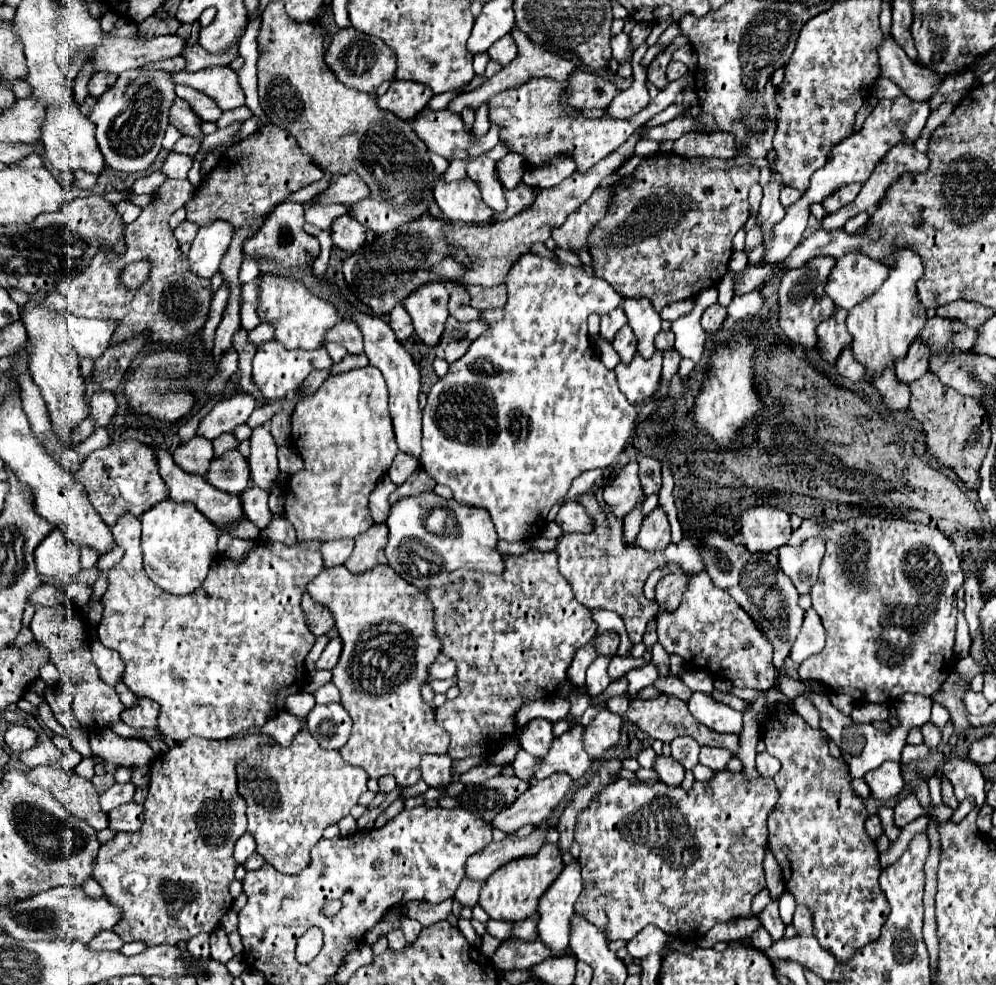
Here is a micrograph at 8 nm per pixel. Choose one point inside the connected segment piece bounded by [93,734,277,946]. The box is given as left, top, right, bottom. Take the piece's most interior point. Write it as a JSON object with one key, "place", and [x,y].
{"place":[170,878]}

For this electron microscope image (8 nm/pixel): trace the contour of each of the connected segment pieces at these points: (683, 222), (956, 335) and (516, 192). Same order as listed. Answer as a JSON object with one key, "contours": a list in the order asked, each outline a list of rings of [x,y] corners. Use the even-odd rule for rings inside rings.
{"contours":[[[[659,152],[657,156],[647,158],[635,168],[635,182],[629,186],[617,186],[609,214],[593,228],[589,236],[589,252],[595,274],[607,280],[623,298],[649,298],[657,312],[661,312],[661,308],[667,304],[697,296],[701,290],[717,286],[727,274],[727,262],[733,254],[731,240],[749,218],[747,194],[757,182],[759,170],[753,166],[713,170],[701,164],[691,164],[673,152]],[[677,198],[681,208],[687,206],[685,212],[681,212],[681,208],[675,210]]],[[[961,320],[953,324],[953,344],[959,350],[970,350],[977,338],[975,328],[967,328]]],[[[519,182],[513,190],[507,190],[507,188],[503,188],[503,190],[505,190],[505,198],[507,198],[507,208],[505,208],[505,214],[493,214],[493,216],[491,216],[493,222],[499,220],[499,218],[505,220],[505,218],[515,216],[515,214],[521,212],[525,206],[529,206],[529,204],[533,202],[533,198],[535,198],[533,188],[527,186],[525,182]]]]}

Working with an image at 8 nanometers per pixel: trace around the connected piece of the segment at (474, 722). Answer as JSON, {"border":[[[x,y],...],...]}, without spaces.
{"border":[[[557,552],[505,554],[505,574],[455,570],[441,588],[425,592],[433,604],[435,634],[441,640],[441,654],[457,662],[457,686],[461,694],[435,710],[435,720],[451,738],[447,754],[451,758],[487,756],[487,742],[497,748],[517,730],[515,714],[533,700],[547,700],[567,680],[567,668],[575,652],[597,634],[591,610],[579,604],[569,582],[557,568]]]}

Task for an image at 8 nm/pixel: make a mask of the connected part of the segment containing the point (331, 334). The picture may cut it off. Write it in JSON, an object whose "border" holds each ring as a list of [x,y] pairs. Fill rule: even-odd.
{"border":[[[339,320],[337,326],[327,330],[325,342],[337,342],[337,344],[345,346],[349,354],[361,354],[363,352],[363,336],[357,330],[357,326],[353,326],[347,320]]]}

